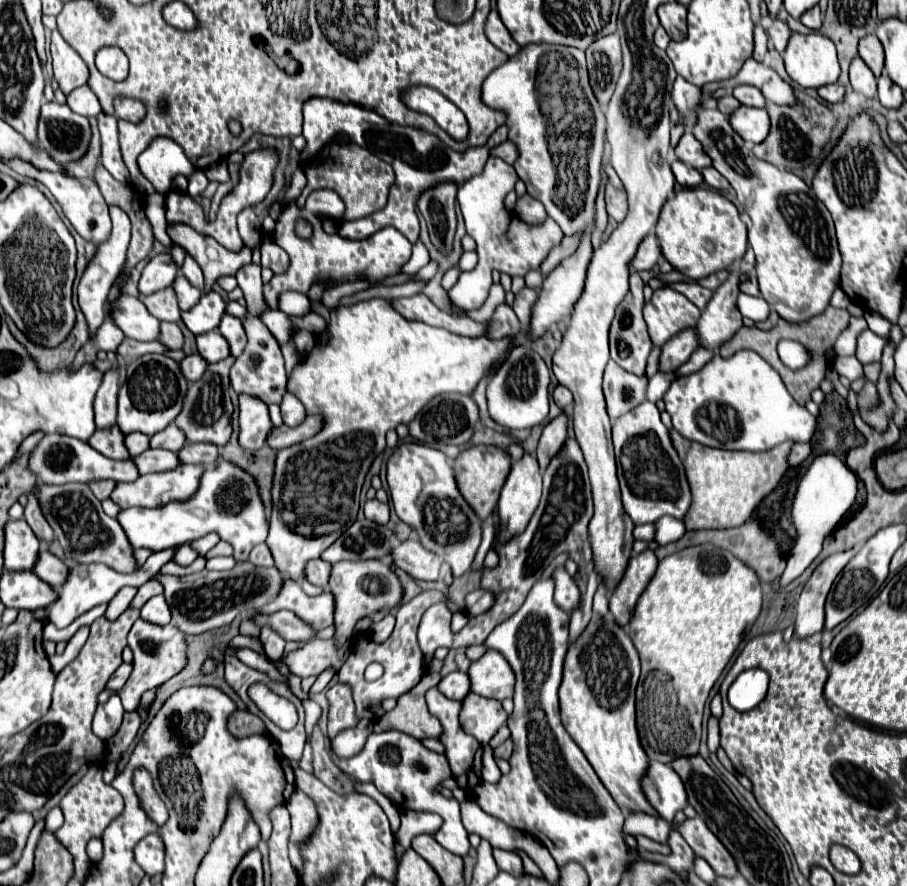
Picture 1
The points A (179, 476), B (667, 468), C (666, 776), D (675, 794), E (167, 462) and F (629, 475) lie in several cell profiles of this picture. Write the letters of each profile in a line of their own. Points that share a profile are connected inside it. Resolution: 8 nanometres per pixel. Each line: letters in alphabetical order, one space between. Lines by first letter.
A
B F
C D
E

